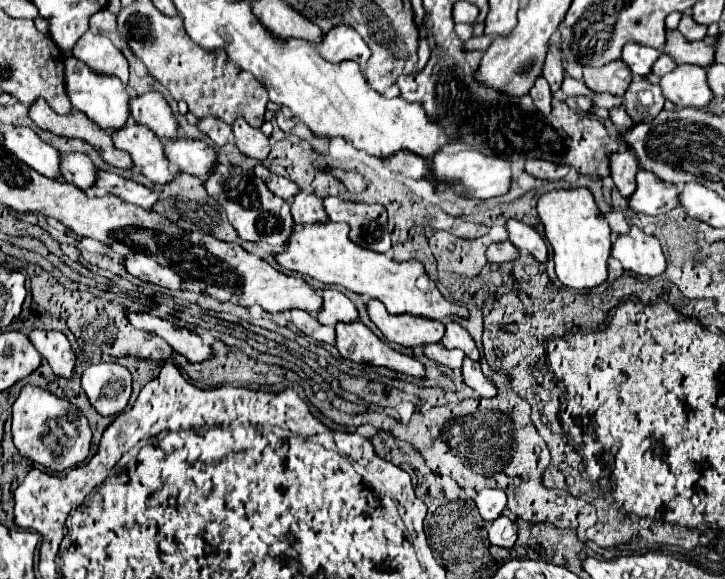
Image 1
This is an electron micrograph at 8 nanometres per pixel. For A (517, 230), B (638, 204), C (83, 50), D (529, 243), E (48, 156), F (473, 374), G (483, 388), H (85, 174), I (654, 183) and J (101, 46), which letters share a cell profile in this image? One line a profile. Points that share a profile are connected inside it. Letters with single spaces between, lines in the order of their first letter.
A D
B I
C J
E
F G
H

